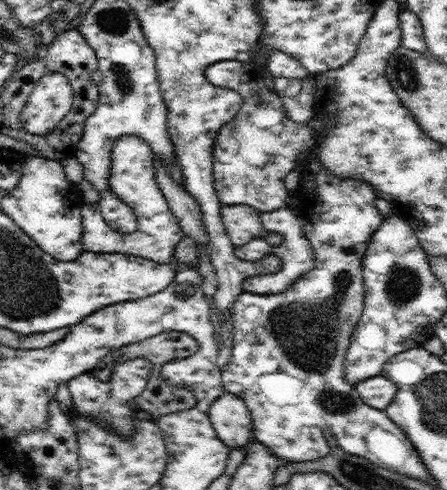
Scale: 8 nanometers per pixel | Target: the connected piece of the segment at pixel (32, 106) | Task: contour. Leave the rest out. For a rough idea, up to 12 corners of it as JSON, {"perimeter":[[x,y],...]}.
{"perimeter":[[60,72],[38,80],[20,114],[22,127],[48,134],[73,104]]}

